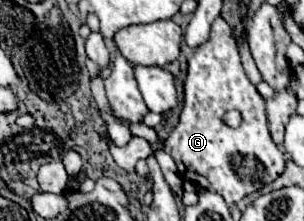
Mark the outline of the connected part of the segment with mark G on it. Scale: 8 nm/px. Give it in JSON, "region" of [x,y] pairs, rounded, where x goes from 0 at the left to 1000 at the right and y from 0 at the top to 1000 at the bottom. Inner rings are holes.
{"region":[[[711,77],[691,176],[618,267],[605,493],[579,584],[539,638],[539,683],[572,710],[592,792],[684,864],[724,873],[750,928],[914,810],[941,747],[941,701],[882,620],[868,448],[842,421],[842,394],[796,312],[763,149],[770,131],[750,95]],[[757,493],[796,511],[796,566],[783,584],[737,566],[724,538]]]}

